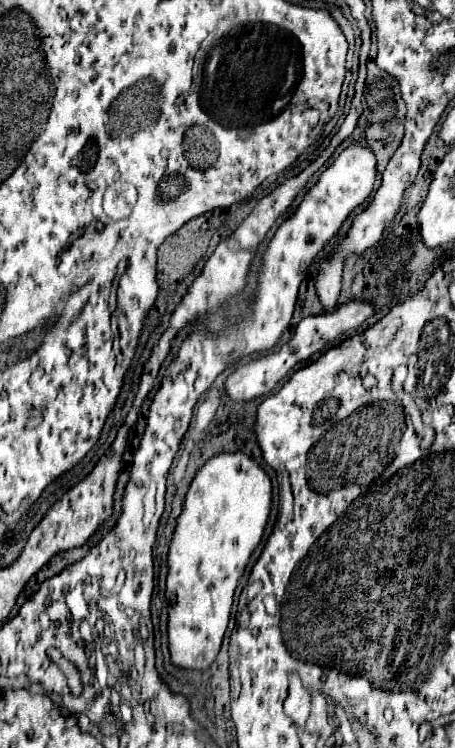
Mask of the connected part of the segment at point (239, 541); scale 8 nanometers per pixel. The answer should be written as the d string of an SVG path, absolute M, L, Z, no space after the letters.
M220 453L200 467L190 483L180 517L168 551L168 647L170 661L176 667L204 671L212 665L220 651L224 631L230 619L230 607L234 601L236 585L248 565L250 555L262 539L268 515L270 515L272 487L264 469L244 453Z

